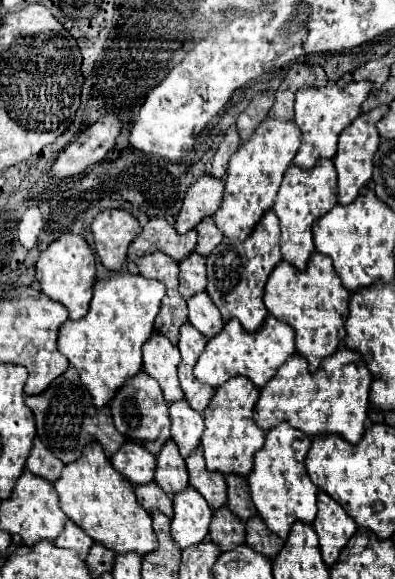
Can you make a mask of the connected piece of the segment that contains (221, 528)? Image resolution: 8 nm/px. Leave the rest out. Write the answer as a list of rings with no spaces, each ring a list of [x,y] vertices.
[[[218,507],[214,509],[208,537],[220,547],[220,551],[230,551],[236,545],[244,543],[244,537],[246,537],[244,521],[238,519],[228,507]]]

